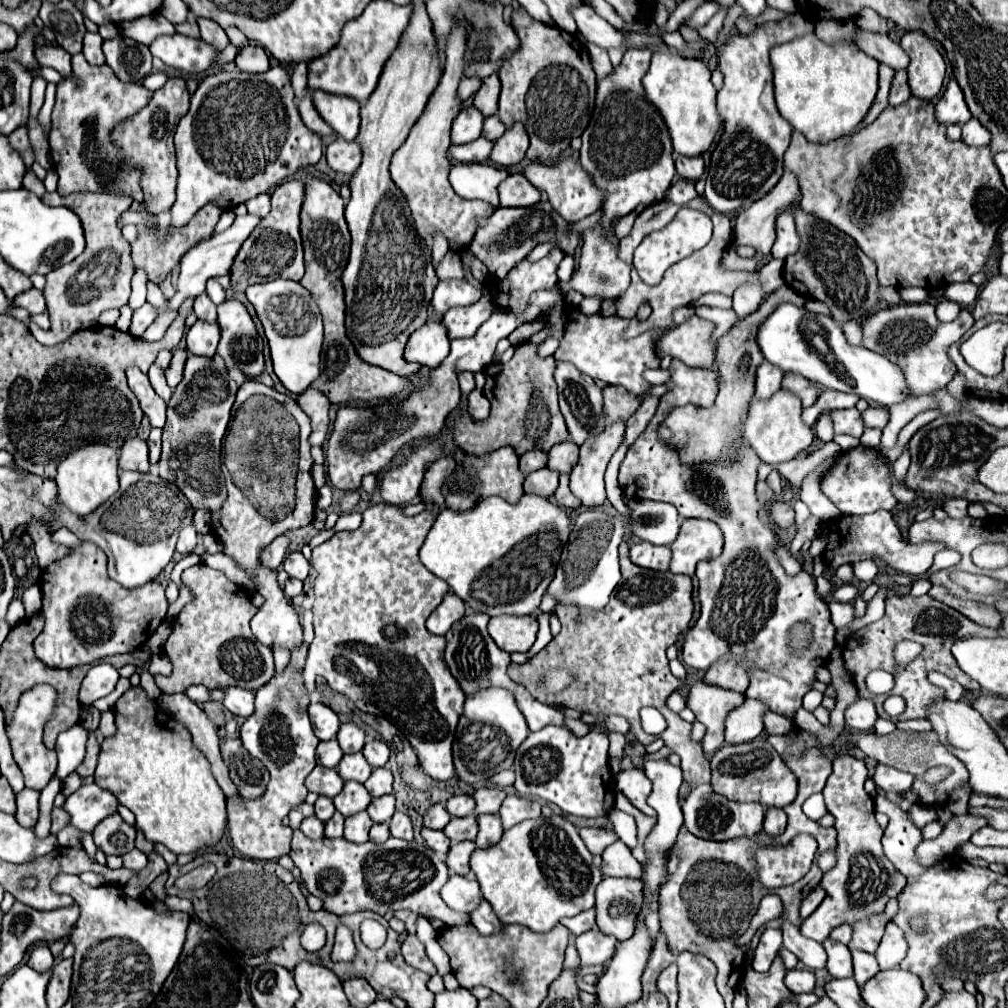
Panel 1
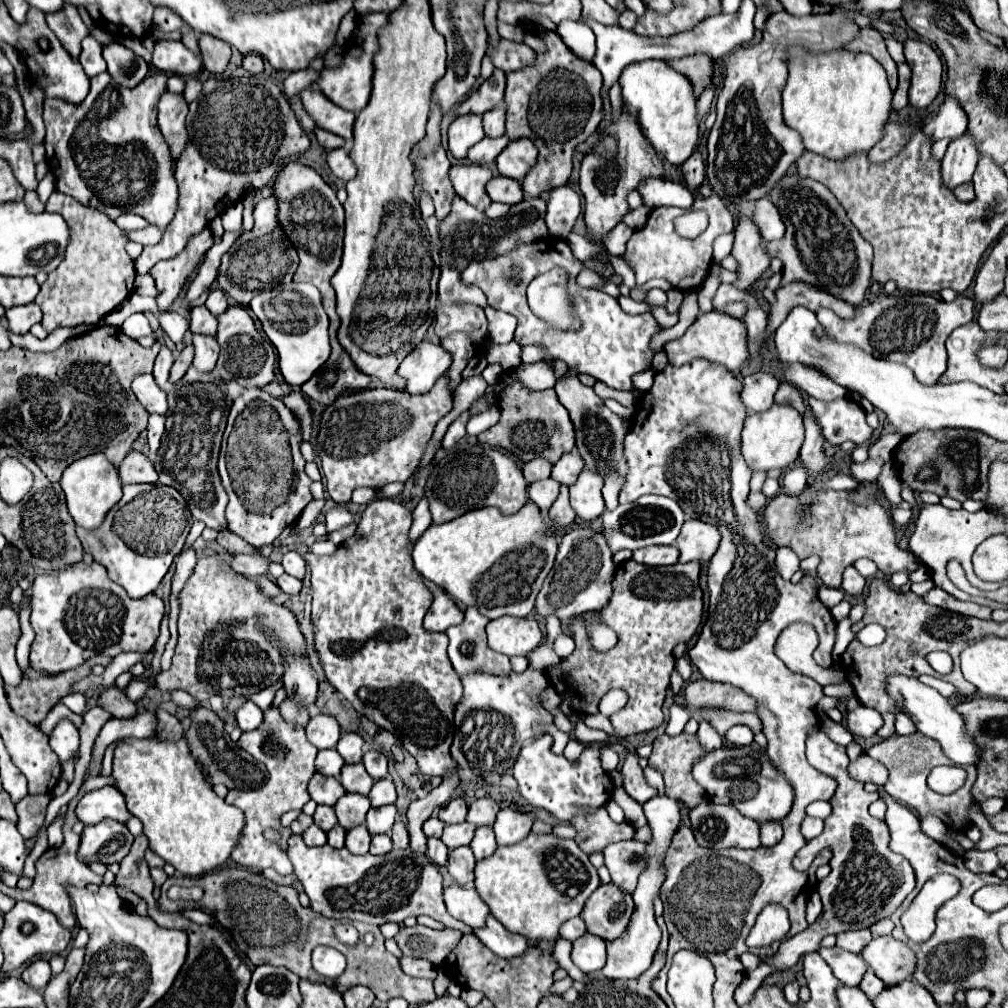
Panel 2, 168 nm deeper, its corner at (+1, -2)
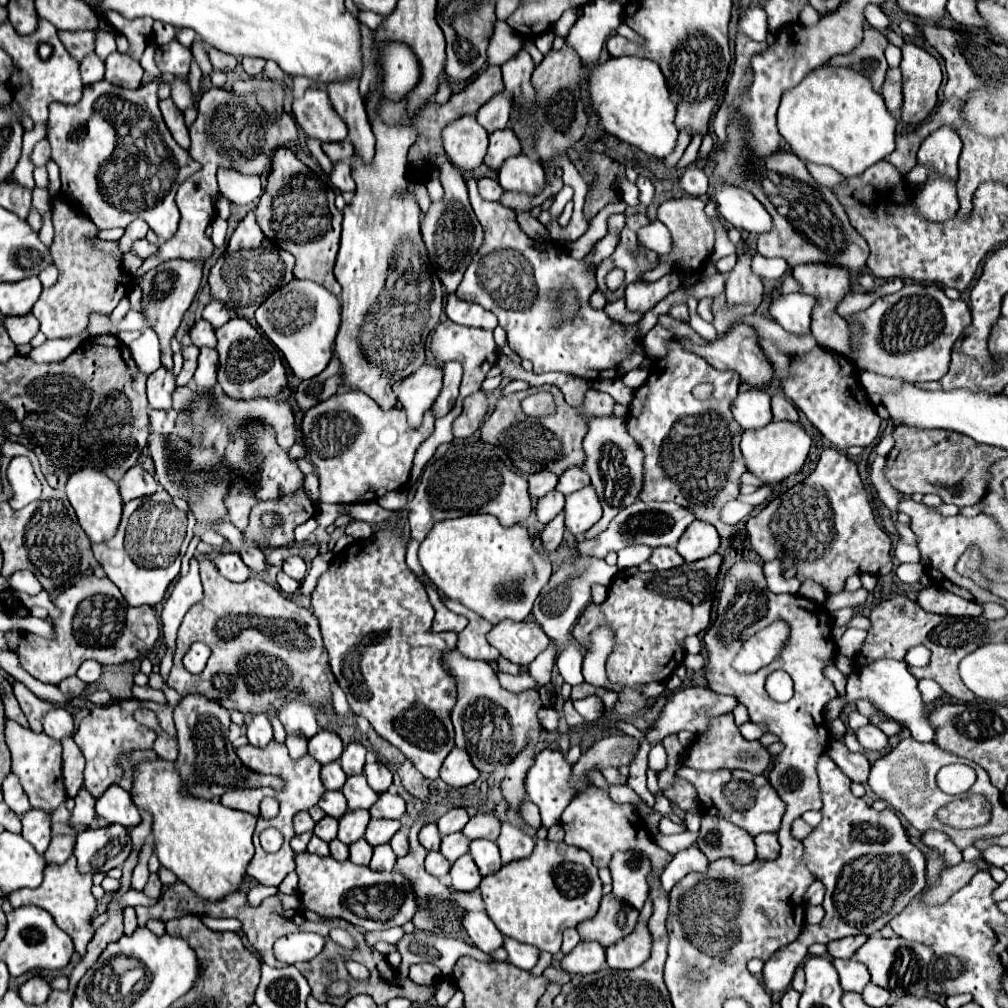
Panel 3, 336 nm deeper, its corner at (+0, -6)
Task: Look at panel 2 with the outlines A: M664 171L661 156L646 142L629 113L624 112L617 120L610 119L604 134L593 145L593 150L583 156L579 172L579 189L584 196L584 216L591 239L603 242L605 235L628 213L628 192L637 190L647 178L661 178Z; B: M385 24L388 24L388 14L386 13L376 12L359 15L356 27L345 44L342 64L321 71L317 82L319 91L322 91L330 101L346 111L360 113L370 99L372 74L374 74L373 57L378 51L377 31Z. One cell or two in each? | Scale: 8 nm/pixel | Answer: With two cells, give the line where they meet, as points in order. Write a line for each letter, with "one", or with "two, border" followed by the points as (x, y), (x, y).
A: one
B: one

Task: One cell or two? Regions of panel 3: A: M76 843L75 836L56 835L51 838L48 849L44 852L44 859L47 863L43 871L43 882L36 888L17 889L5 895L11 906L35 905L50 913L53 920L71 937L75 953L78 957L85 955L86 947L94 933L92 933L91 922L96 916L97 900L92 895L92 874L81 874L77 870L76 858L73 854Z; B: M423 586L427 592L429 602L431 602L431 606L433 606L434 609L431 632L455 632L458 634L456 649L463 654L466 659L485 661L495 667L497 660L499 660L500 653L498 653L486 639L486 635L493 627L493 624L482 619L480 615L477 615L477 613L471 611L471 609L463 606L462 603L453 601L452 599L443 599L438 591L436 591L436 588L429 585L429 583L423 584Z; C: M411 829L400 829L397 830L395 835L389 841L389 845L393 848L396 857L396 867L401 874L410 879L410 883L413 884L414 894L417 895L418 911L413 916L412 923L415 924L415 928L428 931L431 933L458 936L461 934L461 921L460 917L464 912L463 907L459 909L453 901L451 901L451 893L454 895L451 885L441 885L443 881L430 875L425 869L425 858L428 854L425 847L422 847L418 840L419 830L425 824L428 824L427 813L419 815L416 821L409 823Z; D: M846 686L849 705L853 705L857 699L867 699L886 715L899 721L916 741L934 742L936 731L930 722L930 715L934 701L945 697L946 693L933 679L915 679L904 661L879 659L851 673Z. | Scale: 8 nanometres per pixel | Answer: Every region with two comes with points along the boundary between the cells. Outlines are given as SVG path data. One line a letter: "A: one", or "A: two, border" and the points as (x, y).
A: two, border (72, 853), (63, 863), (47, 864)
B: two, border (443, 599), (446, 606), (455, 613), (462, 614), (467, 620), (464, 627), (457, 633)
C: two, border (406, 830), (408, 850), (398, 858)
D: two, border (918, 680), (918, 691), (922, 700), (932, 705)

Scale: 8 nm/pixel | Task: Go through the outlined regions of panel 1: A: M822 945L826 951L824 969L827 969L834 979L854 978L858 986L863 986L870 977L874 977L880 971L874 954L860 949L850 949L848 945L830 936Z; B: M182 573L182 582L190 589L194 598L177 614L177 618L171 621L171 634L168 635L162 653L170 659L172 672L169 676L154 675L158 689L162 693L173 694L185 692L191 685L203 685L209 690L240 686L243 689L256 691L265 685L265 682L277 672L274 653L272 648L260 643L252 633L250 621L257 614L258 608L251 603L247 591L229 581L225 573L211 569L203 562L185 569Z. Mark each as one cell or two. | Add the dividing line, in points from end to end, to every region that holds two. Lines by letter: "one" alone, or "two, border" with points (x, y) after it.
A: two, border (850, 949), (851, 963), (852, 977)
B: one

